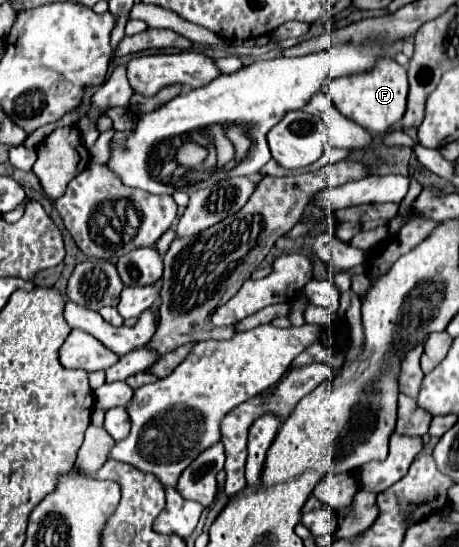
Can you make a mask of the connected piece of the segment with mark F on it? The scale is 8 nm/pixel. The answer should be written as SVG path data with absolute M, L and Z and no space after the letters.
M381 60L375 70L369 70L369 74L335 78L325 86L325 92L331 96L339 112L371 134L385 134L403 118L407 110L407 90L407 70L395 60Z

